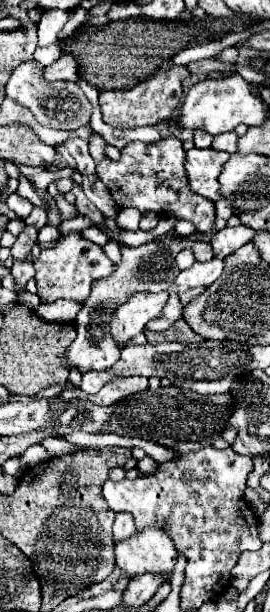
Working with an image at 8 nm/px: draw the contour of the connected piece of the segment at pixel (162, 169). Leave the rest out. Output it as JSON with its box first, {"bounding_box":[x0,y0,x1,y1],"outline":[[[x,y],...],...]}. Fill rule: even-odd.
{"bounding_box":[96,138,216,232],"outline":[[[164,138],[156,144],[130,142],[122,148],[122,156],[118,162],[104,158],[96,166],[96,172],[120,208],[132,206],[138,208],[142,214],[156,212],[164,218],[176,216],[180,220],[192,222],[196,232],[212,232],[216,222],[216,208],[210,200],[204,200],[204,196],[196,196],[196,192],[192,192],[184,164],[186,152],[182,148],[182,140]]]}

